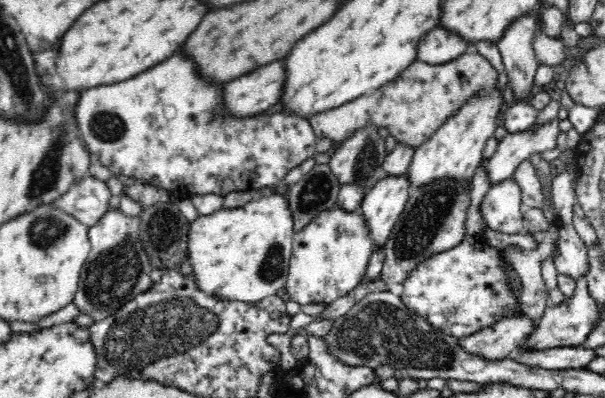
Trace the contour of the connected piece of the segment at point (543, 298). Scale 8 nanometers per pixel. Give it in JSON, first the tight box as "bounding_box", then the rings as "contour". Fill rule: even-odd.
{"bounding_box":[502,223,558,329],"contour":[[[550,223],[549,230],[540,234],[536,249],[526,250],[517,245],[509,245],[502,251],[505,261],[513,266],[522,282],[519,295],[521,311],[533,321],[534,329],[538,327],[544,310],[549,305],[542,261],[552,255],[558,237],[557,224]]]}

